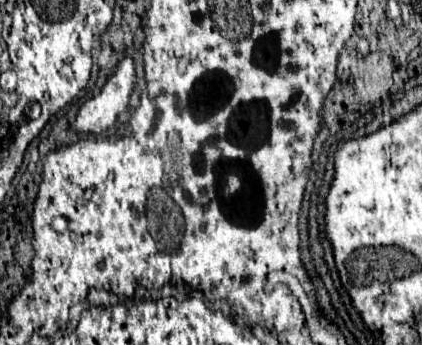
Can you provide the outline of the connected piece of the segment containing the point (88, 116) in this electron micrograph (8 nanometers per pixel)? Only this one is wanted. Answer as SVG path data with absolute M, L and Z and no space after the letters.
M122 59L114 69L112 77L104 85L98 97L90 99L78 111L74 121L74 131L78 133L102 133L114 125L116 117L126 109L130 91L134 87L134 63L132 59Z

